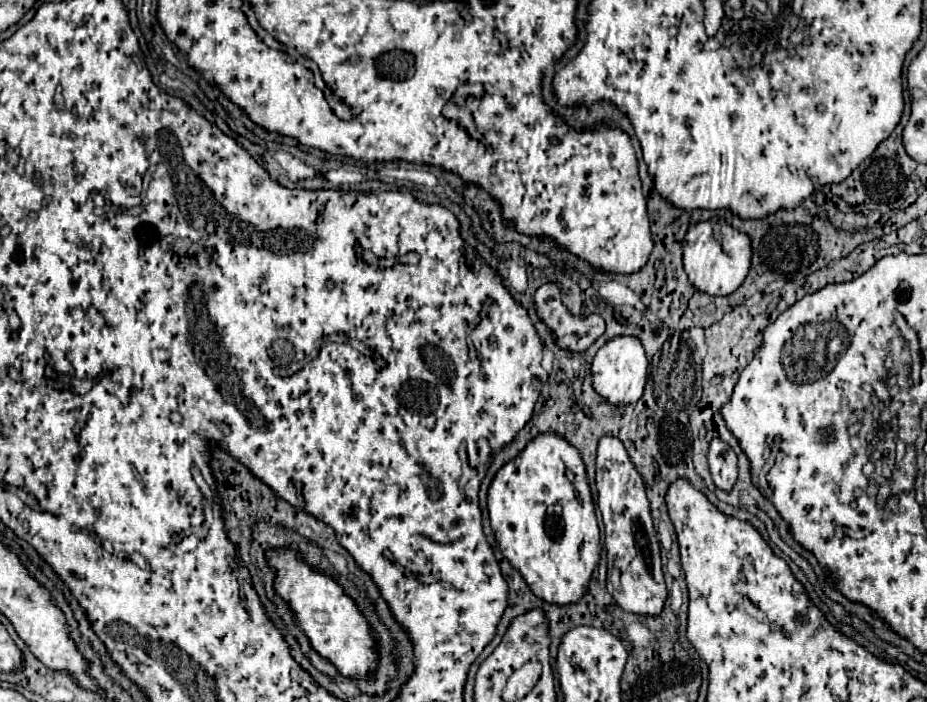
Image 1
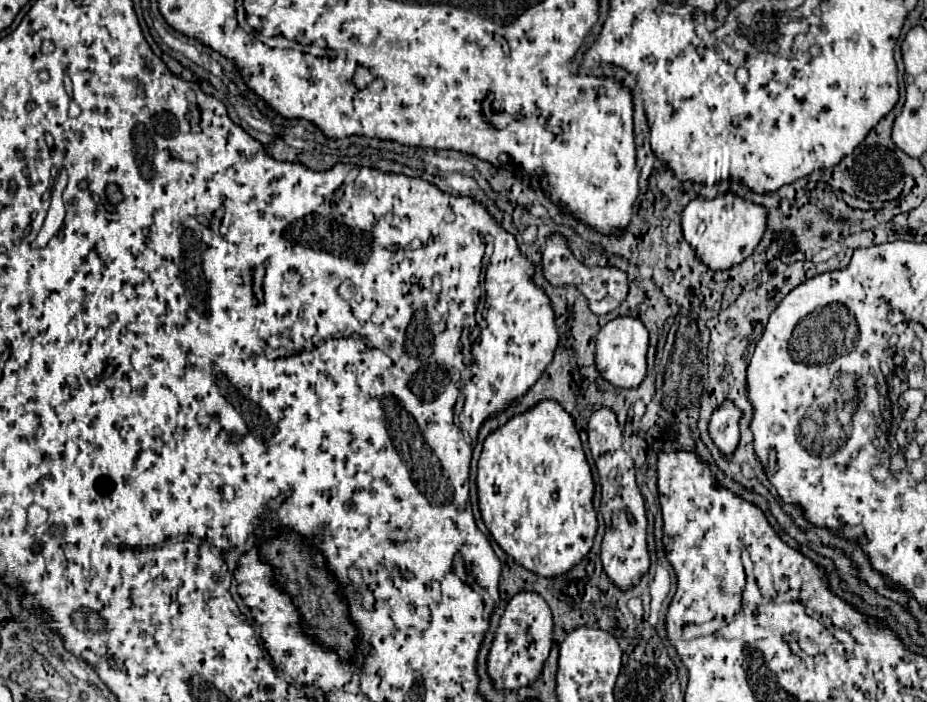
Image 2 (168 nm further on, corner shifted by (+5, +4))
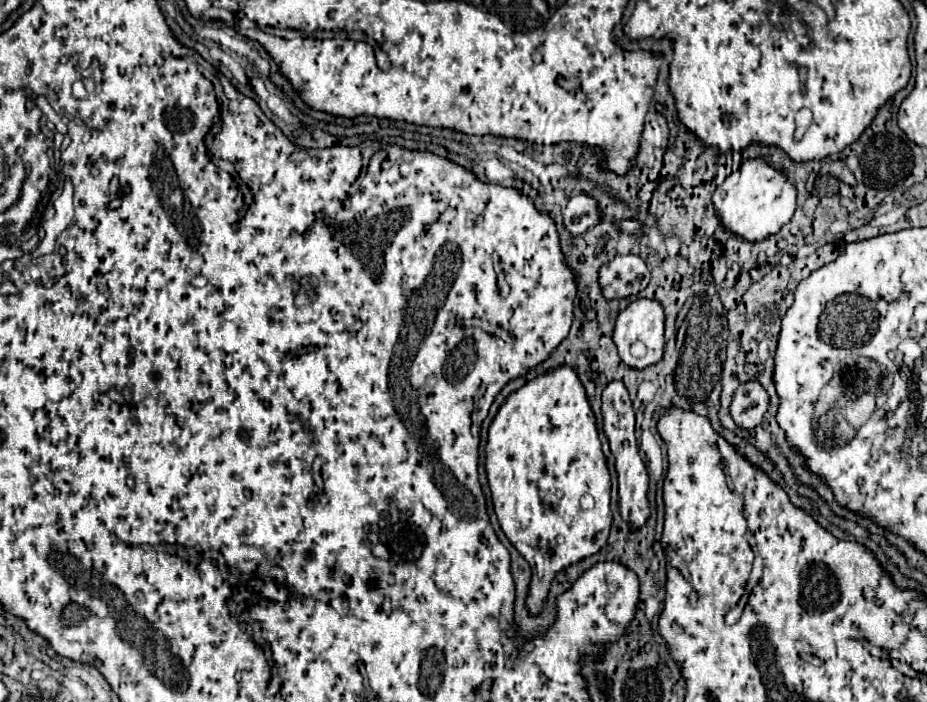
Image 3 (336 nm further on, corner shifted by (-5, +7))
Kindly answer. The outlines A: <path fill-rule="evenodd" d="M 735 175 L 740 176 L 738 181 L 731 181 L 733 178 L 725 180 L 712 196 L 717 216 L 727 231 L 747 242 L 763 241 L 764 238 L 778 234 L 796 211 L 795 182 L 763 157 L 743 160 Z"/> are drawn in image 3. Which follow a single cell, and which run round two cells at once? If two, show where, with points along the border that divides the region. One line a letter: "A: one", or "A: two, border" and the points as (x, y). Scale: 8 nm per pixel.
A: one

